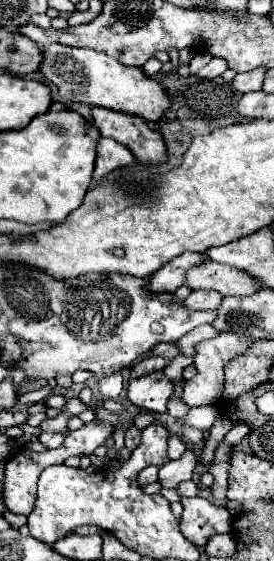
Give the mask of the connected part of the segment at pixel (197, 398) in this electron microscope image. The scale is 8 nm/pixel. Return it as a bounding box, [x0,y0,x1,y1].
[182,333,252,407]

